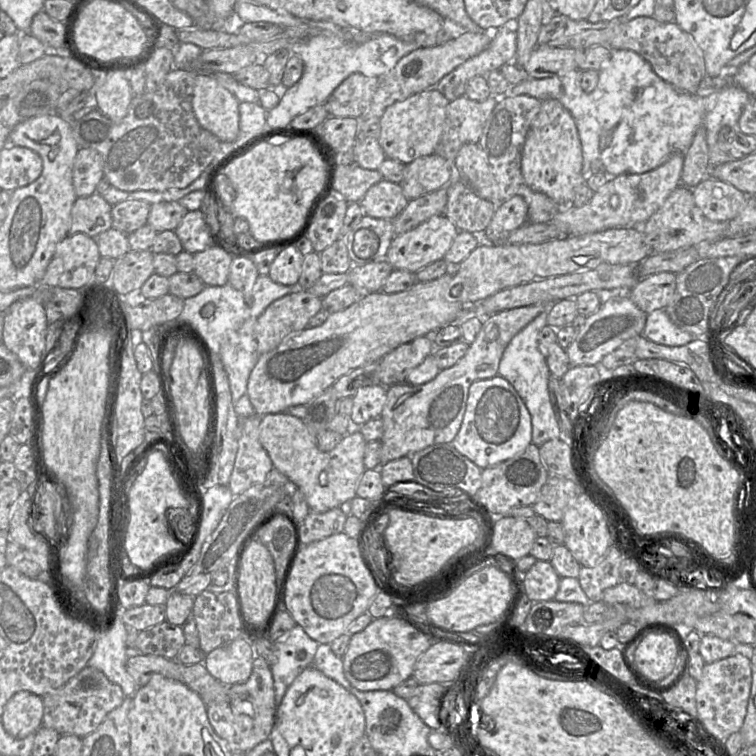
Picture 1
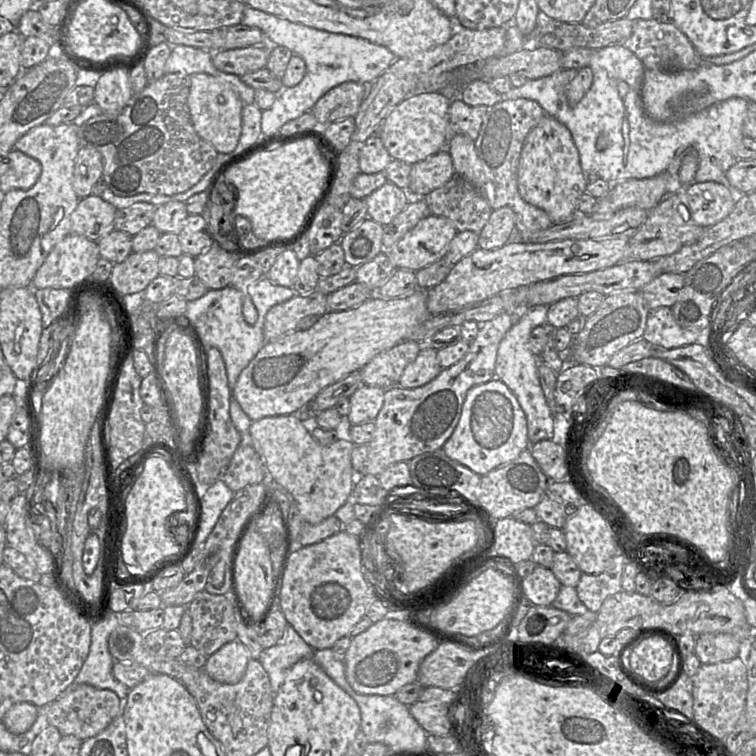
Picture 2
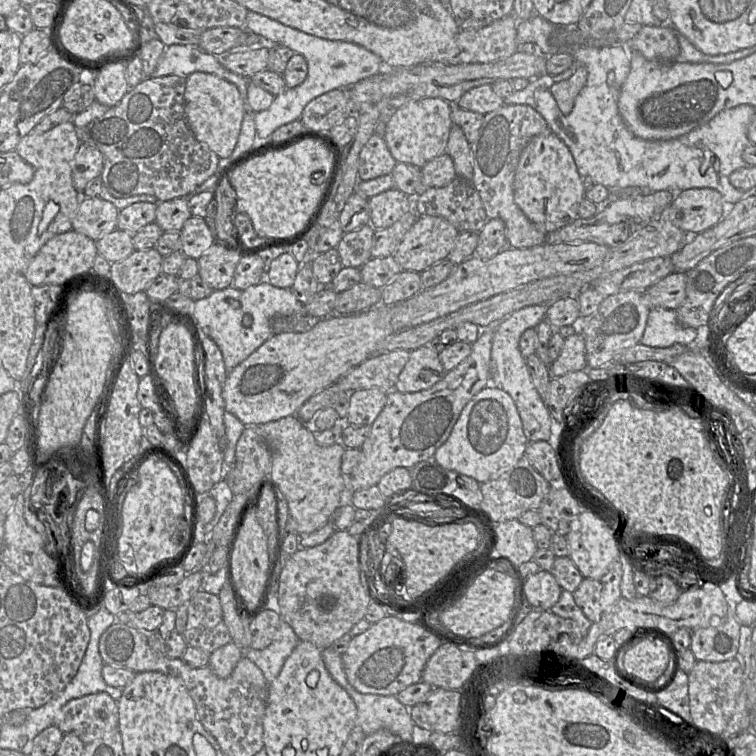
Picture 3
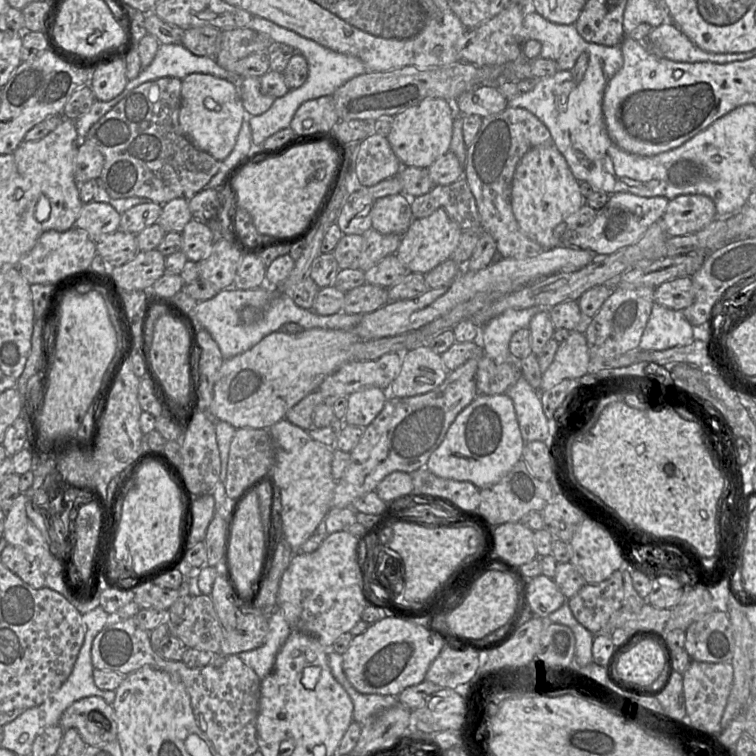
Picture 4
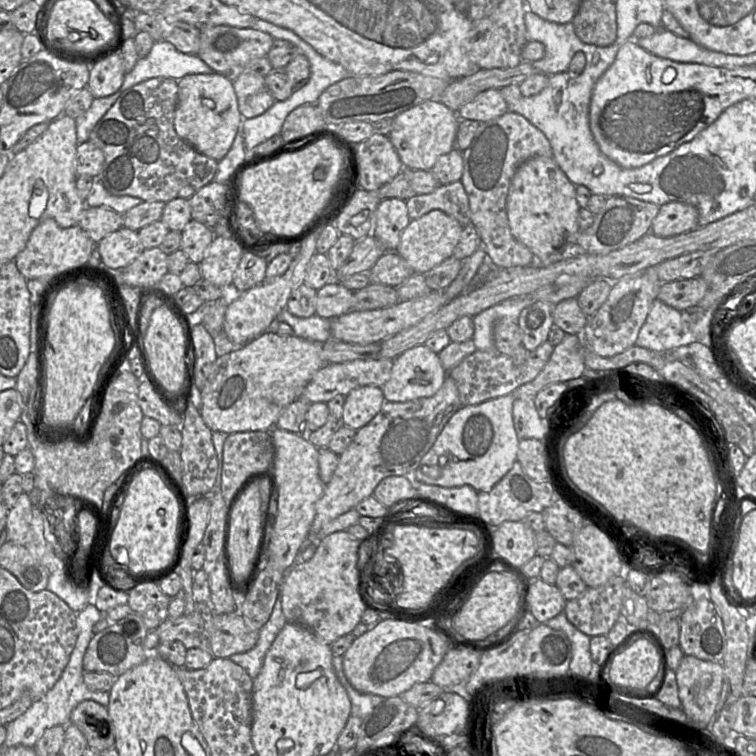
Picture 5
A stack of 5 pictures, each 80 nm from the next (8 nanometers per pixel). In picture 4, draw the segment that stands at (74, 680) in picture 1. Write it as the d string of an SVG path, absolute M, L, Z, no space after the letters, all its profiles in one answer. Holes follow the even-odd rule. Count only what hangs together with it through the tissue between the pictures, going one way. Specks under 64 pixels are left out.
M99 696L74 702L63 712L58 725L64 730L78 730L87 746L103 746L117 739L113 706Z

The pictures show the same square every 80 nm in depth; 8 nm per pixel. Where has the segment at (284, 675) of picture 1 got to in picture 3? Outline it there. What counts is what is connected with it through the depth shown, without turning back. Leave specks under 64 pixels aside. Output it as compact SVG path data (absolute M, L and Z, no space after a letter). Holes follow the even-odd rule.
M282 619L274 640L268 647L263 650L243 649L244 656L255 663L267 682L271 683L278 677L286 659L300 641L292 627Z

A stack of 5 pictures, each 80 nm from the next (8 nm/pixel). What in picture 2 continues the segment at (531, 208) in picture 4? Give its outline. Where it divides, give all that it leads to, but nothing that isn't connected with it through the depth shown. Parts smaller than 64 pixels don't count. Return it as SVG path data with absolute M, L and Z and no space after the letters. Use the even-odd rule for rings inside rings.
M545 114L528 133L520 154L517 185L521 198L544 210L552 224L569 221L575 214L578 200L586 192L584 171L571 132L552 116Z

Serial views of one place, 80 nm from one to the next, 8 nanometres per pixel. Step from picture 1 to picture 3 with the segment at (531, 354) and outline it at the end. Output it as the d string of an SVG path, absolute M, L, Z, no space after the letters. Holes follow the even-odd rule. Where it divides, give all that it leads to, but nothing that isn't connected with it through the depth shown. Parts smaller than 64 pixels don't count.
M532 305L513 312L495 324L492 341L491 384L497 385L512 397L529 443L549 440L551 420L549 412L531 380L526 359L519 350L519 340L525 330L536 328L541 321L546 319L547 307L548 305Z

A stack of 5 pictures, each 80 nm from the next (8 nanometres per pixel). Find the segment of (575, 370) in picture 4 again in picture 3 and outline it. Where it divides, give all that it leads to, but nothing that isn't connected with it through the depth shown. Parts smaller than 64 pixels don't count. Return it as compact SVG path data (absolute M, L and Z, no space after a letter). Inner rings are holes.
M575 333L566 338L560 355L548 367L551 379L575 371L587 370L585 339L583 335Z

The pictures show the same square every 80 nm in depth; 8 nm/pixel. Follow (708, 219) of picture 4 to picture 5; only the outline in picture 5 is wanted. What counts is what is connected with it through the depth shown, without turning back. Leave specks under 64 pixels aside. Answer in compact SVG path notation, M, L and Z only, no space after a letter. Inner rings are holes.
M668 202L660 206L650 232L658 237L671 237L691 231L697 226L698 210L694 206Z

